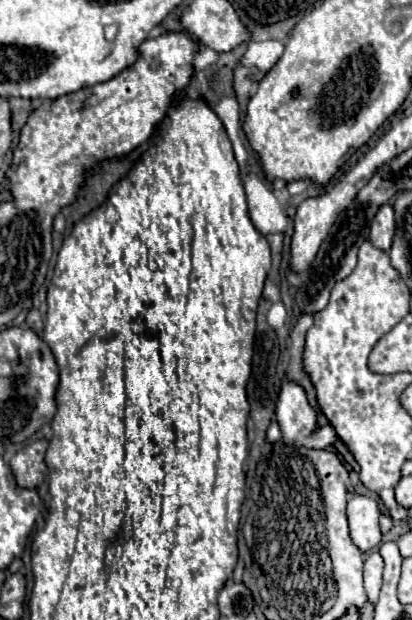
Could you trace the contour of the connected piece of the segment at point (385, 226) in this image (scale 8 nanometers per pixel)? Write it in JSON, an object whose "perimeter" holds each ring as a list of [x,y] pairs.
{"perimeter":[[[383,204],[383,208],[379,208],[379,212],[375,214],[375,218],[371,222],[369,240],[379,250],[387,252],[391,248],[393,236],[395,236],[395,212],[393,212],[391,204]]]}

